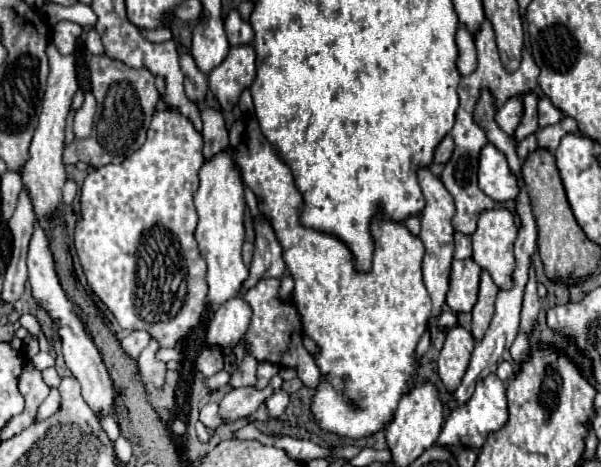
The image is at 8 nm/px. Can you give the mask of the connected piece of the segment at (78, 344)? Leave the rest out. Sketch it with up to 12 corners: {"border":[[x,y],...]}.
{"border":[[41,224],[27,268],[61,336],[67,368],[97,418],[115,416],[113,382],[65,296]]}

